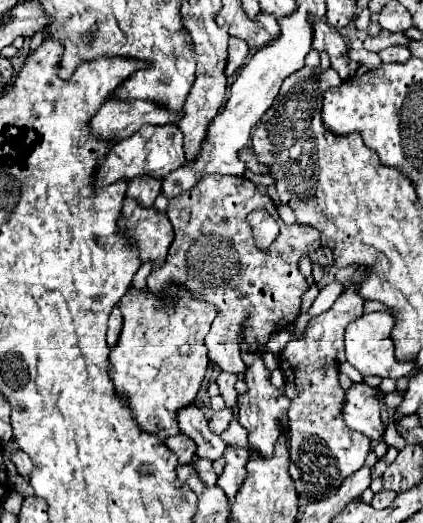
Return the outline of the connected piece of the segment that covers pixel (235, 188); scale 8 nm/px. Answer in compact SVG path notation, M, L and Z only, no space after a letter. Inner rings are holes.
M206 176L198 182L194 190L170 200L168 218L174 226L174 242L168 250L164 266L148 276L148 290L164 302L174 302L174 298L164 296L174 286L190 292L198 300L214 304L218 314L214 318L212 330L208 332L208 358L226 372L242 374L246 372L246 362L242 360L242 340L246 340L246 344L266 344L276 330L290 326L298 318L300 298L308 290L306 278L298 270L298 260L302 256L310 256L314 250L322 246L320 232L308 226L286 226L278 216L278 210L270 196L258 192L254 182L250 182L244 176ZM260 208L268 210L280 226L280 236L268 250L256 248L252 240L252 228L246 222L246 214Z

